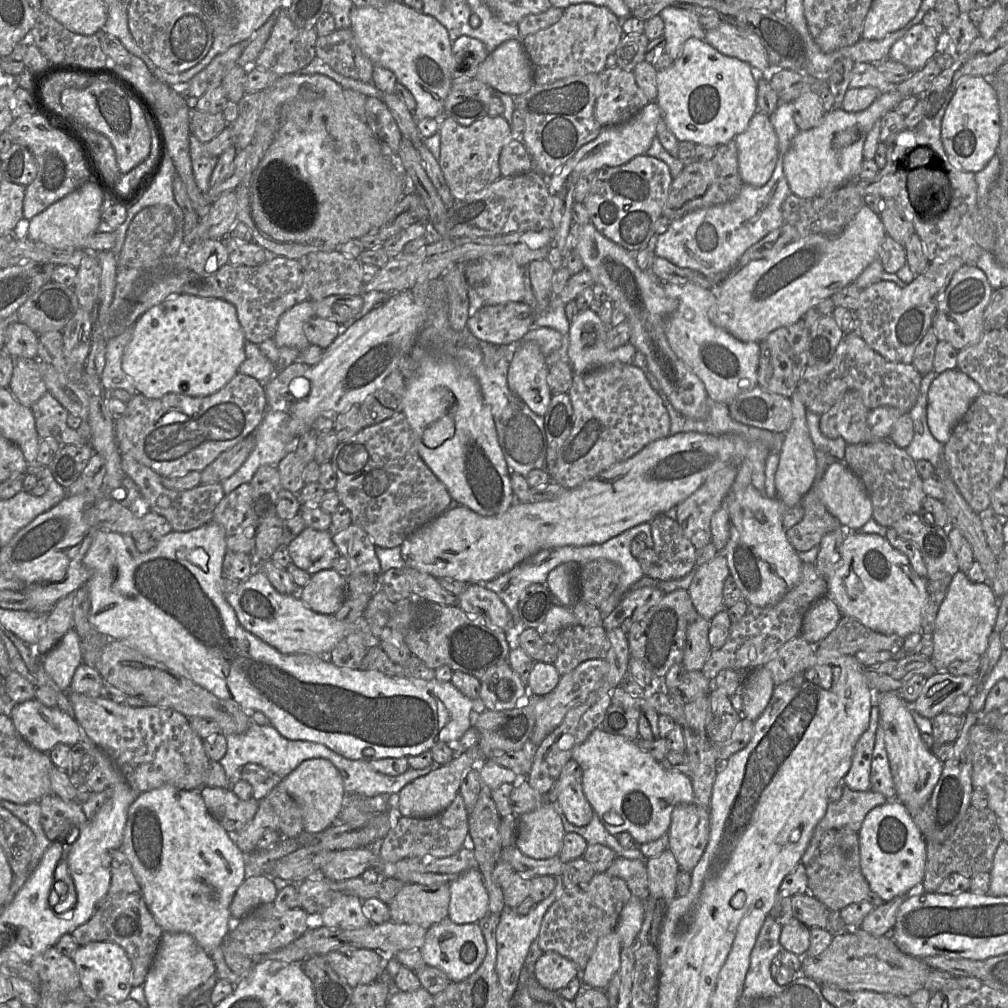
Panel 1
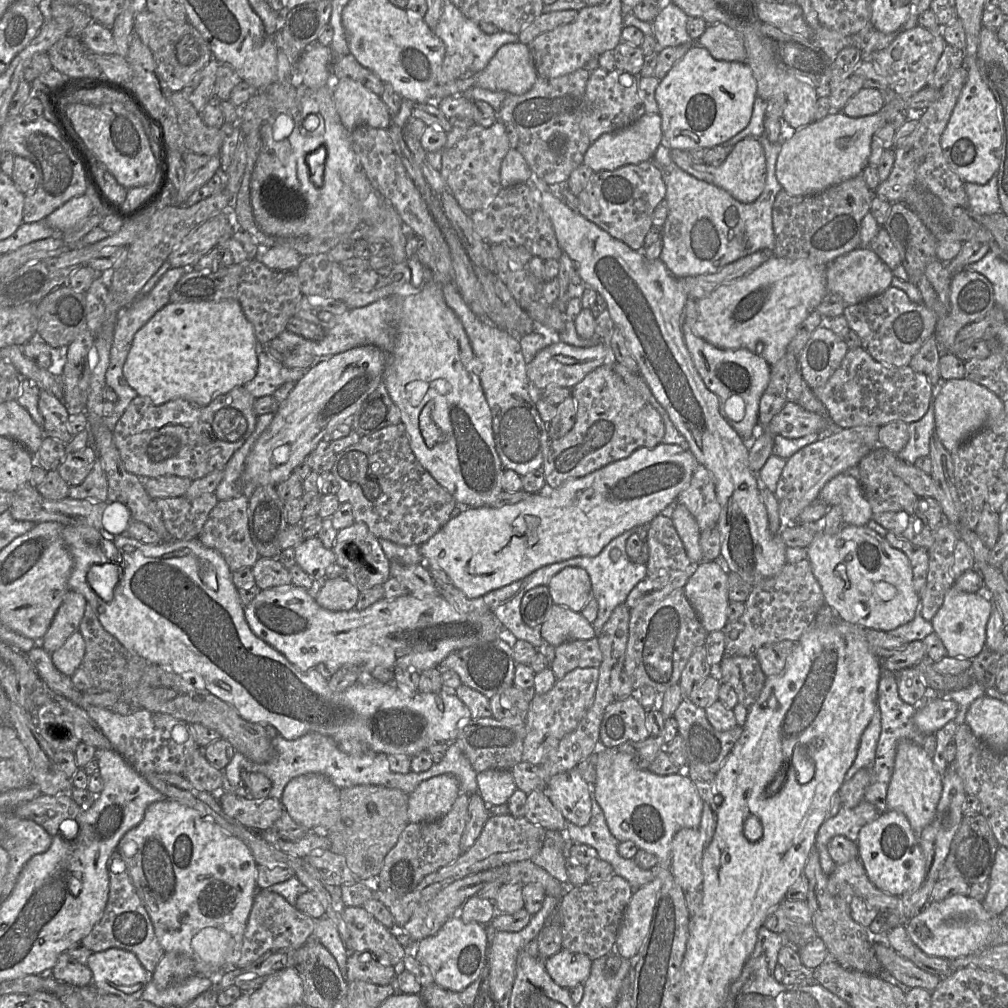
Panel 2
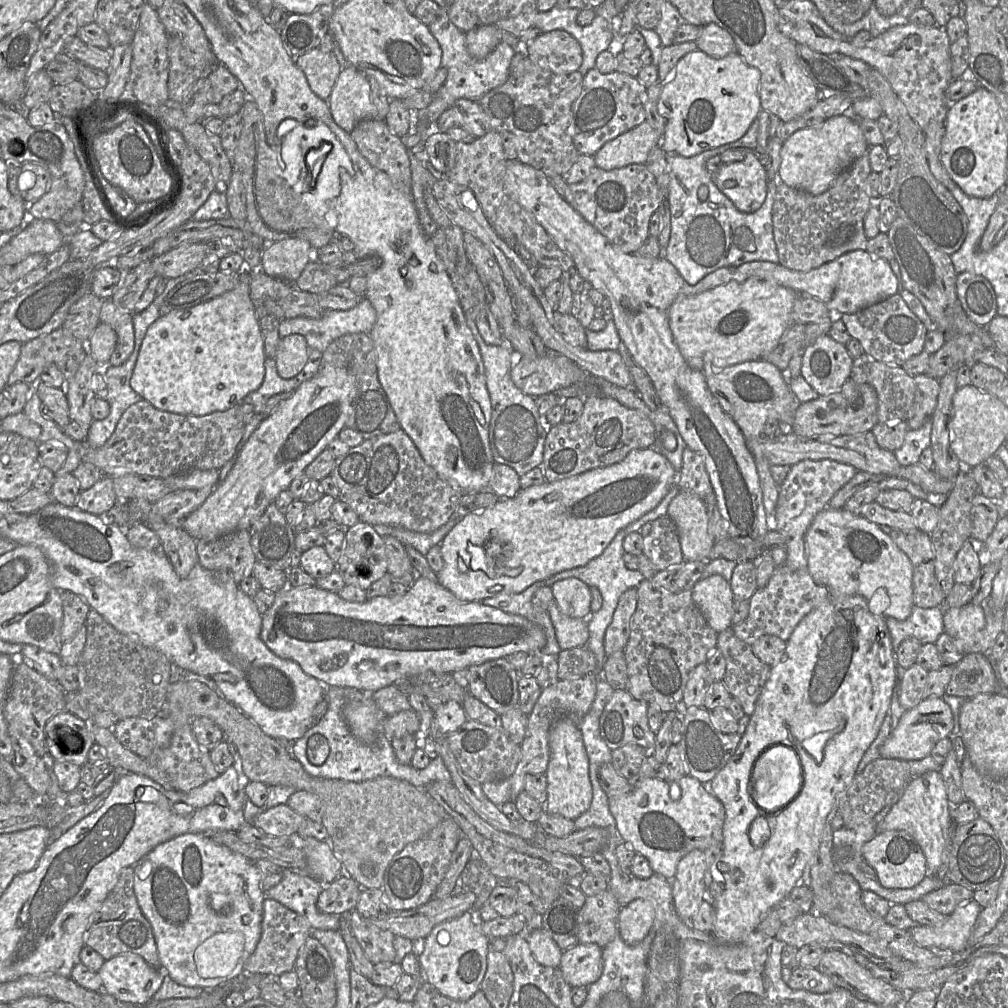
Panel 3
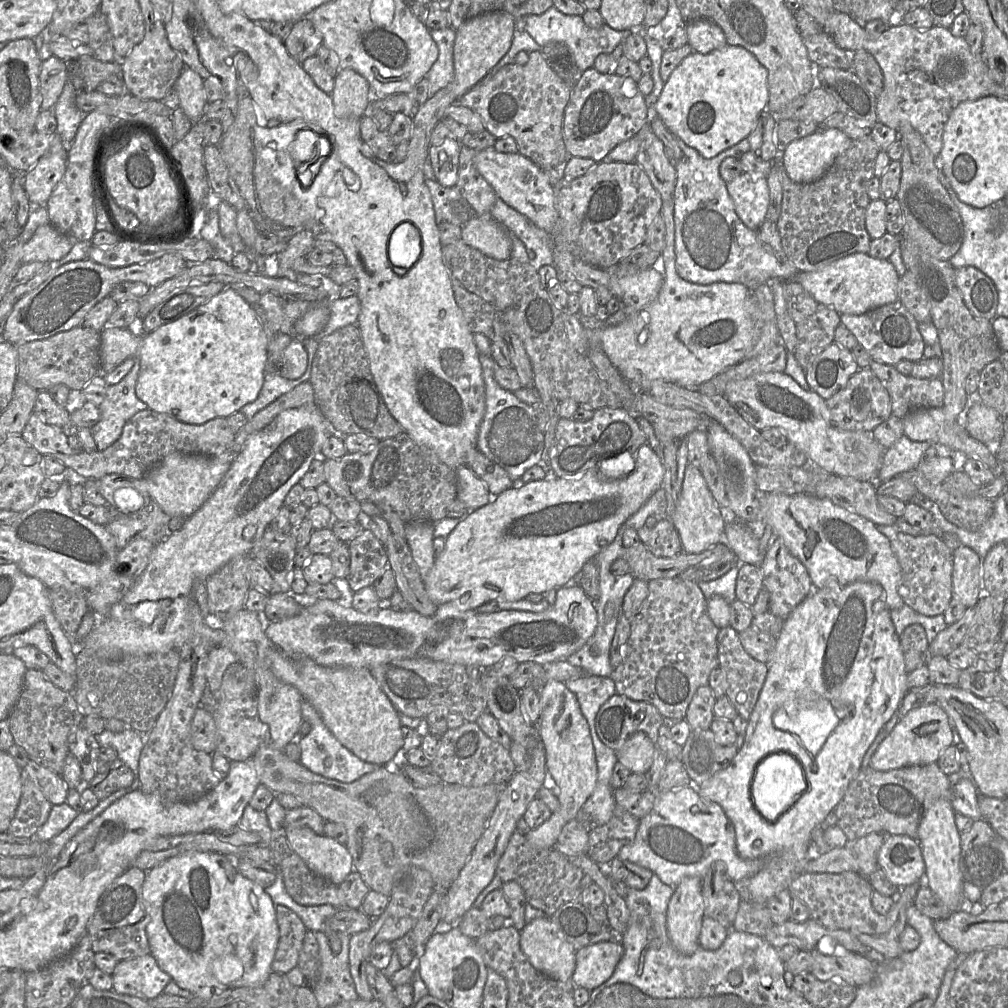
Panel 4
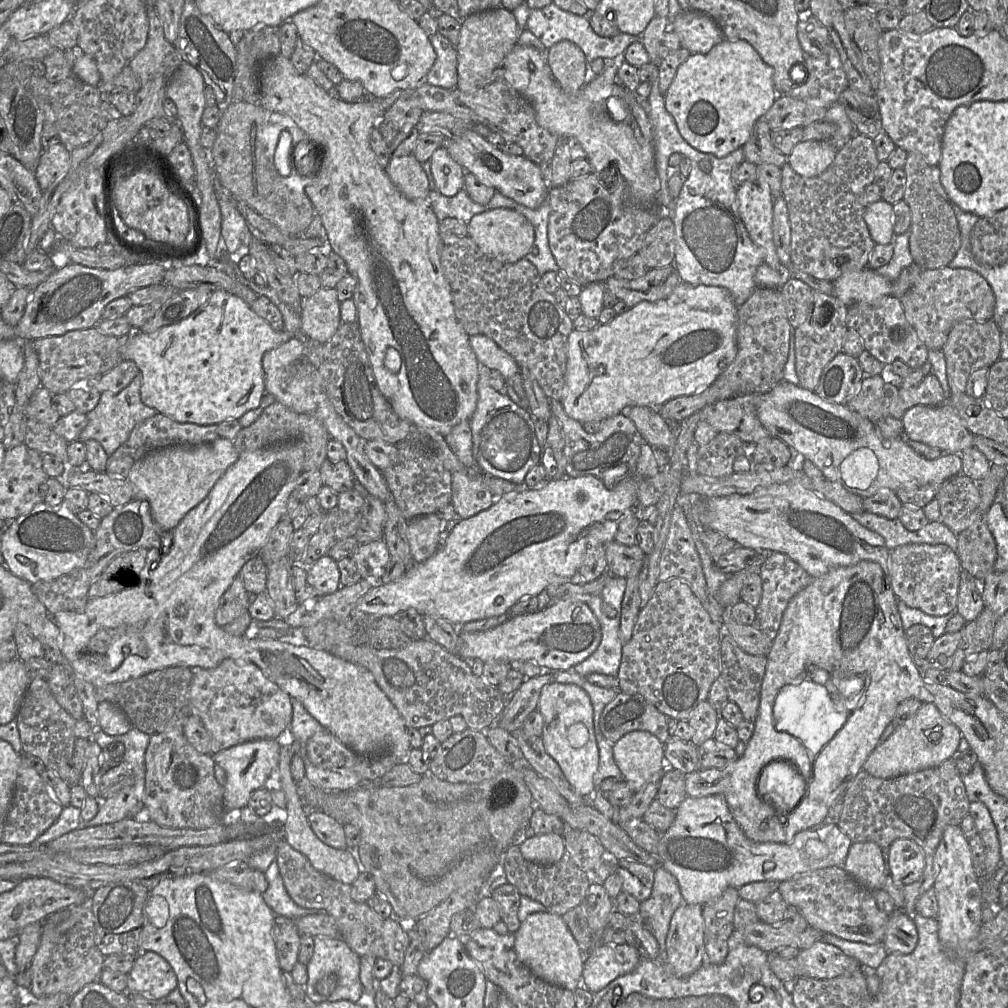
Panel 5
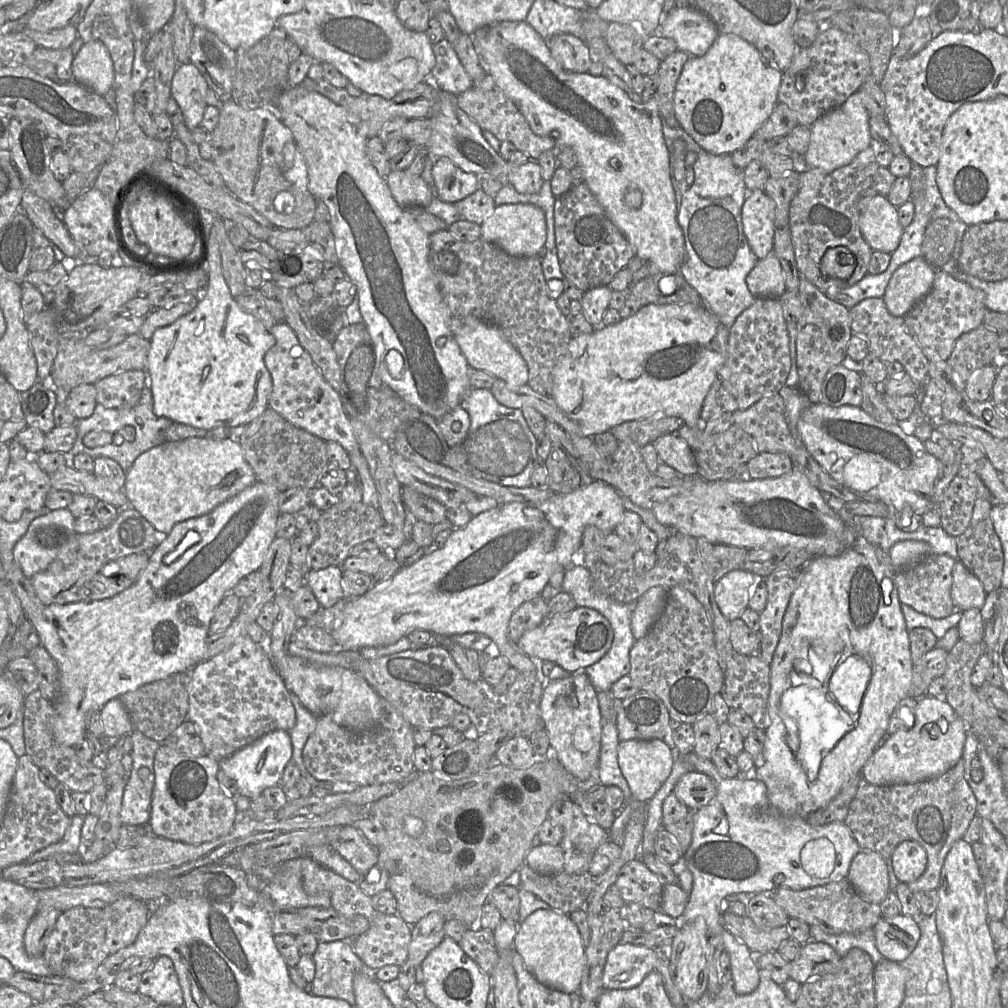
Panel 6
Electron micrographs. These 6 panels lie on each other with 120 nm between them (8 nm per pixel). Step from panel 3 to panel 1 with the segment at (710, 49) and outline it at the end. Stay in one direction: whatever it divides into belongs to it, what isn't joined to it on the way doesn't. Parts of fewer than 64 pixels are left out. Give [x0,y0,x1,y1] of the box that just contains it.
[705,22,769,77]

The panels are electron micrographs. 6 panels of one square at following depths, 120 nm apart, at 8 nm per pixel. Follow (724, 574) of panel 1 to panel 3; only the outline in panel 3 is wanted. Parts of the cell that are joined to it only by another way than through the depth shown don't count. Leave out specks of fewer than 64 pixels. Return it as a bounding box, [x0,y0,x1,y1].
[692,576,734,634]

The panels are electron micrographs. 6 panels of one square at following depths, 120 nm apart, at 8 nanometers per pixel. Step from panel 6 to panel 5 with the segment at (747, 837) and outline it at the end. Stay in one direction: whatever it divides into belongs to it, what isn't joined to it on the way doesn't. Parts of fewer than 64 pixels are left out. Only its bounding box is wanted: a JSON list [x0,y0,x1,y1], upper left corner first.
[656,734,852,906]

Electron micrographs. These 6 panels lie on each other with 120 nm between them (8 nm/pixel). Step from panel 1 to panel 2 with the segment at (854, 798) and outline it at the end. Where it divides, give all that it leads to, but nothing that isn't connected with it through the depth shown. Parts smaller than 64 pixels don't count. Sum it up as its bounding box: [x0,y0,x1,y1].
[815,800,881,874]

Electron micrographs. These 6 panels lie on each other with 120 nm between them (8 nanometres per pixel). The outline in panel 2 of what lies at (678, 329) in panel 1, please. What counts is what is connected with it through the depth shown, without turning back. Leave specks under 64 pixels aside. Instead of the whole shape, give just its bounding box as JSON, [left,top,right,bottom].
[682,297,770,443]

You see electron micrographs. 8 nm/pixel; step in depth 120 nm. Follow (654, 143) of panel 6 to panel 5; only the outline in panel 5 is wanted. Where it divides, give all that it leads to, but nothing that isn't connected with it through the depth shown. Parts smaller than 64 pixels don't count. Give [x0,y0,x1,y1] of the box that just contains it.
[502,45,660,205]

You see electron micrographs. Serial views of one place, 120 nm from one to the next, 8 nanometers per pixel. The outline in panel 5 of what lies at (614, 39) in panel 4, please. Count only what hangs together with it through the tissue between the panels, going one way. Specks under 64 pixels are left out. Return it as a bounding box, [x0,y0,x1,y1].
[525,2,640,66]

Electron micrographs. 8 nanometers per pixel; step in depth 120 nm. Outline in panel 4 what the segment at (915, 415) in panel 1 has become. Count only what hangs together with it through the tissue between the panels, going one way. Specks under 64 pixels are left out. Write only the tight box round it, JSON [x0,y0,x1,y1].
[875,435,932,484]

